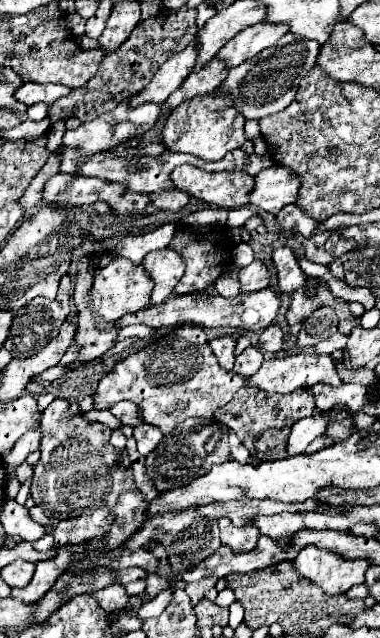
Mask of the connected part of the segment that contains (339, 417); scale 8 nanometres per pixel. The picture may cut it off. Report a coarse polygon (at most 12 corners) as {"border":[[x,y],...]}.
{"border":[[324,412],[332,418],[324,436],[340,442],[350,436],[354,424],[350,412]]}

